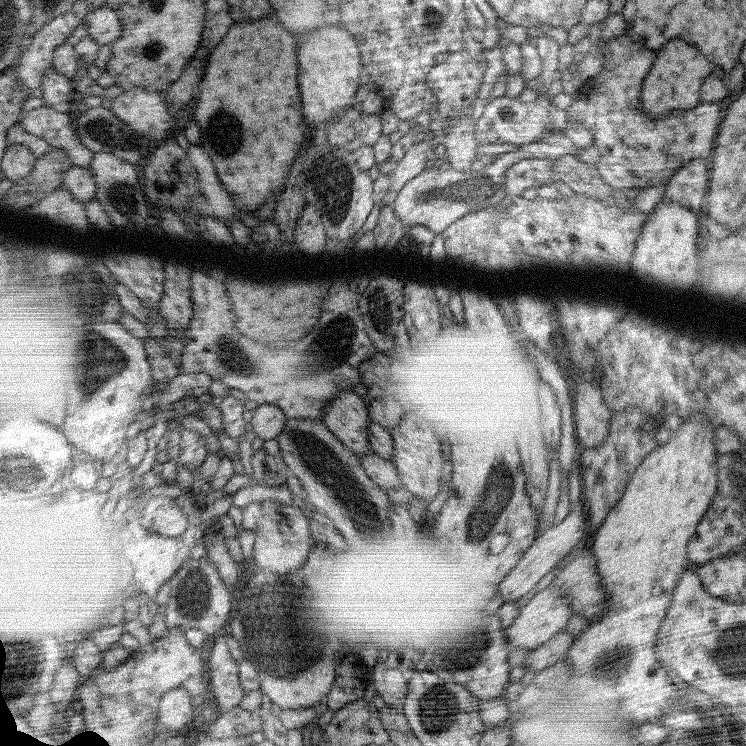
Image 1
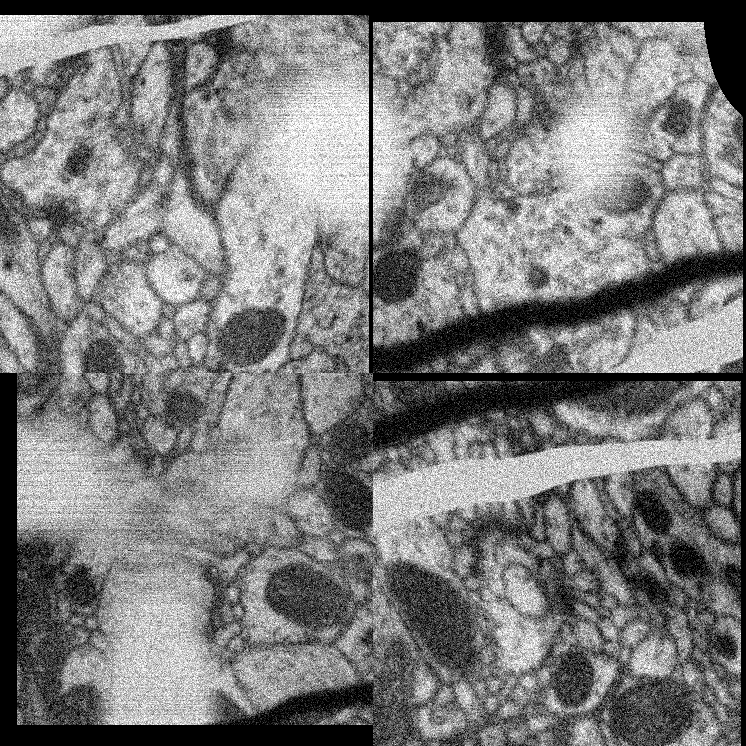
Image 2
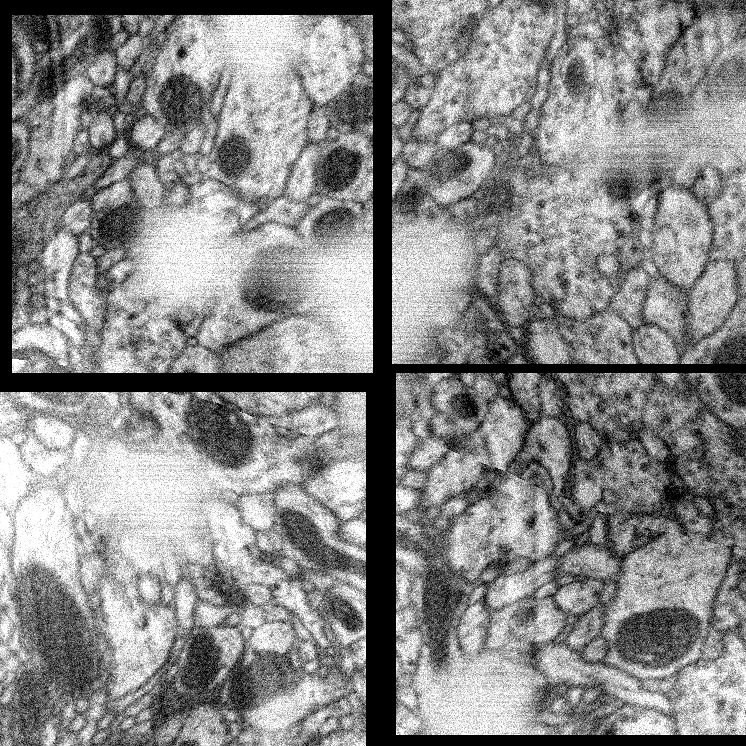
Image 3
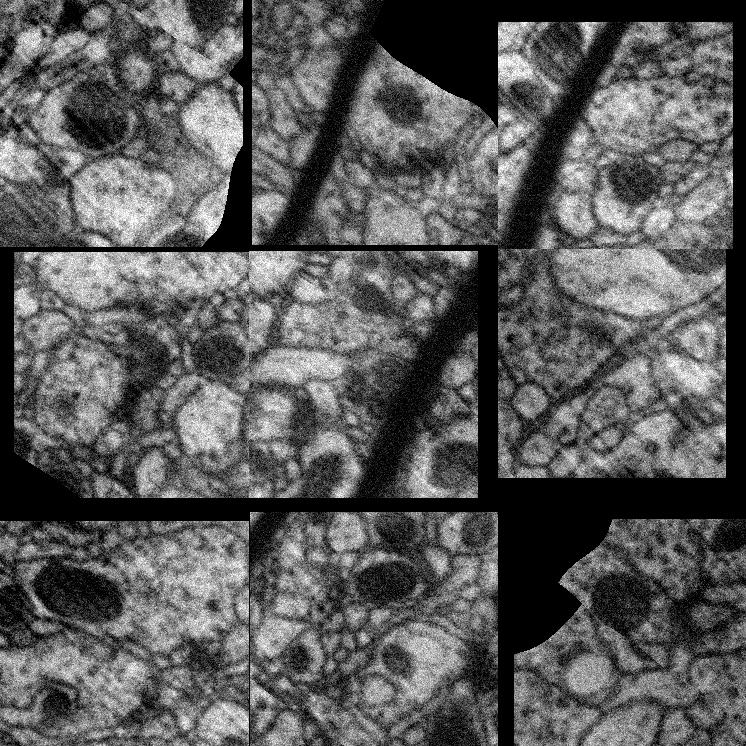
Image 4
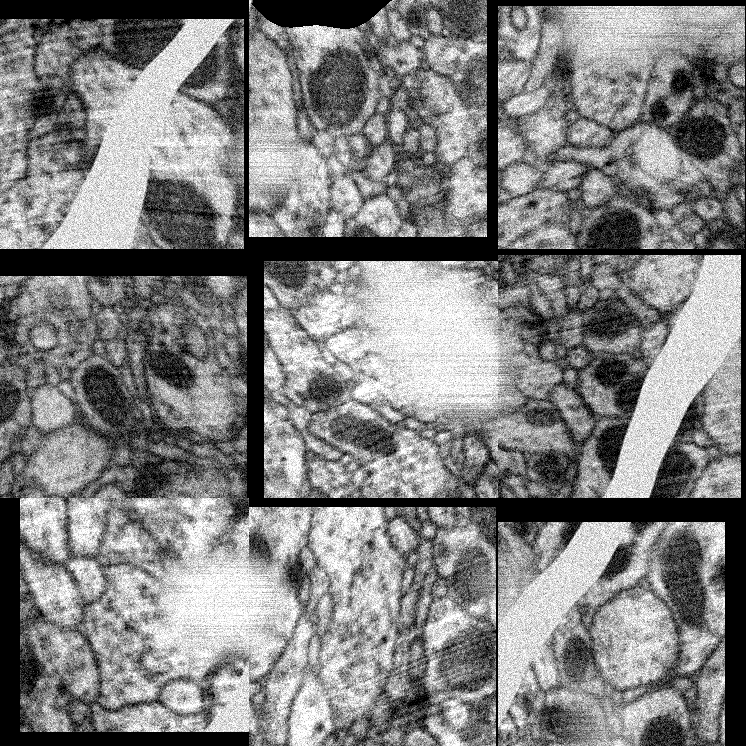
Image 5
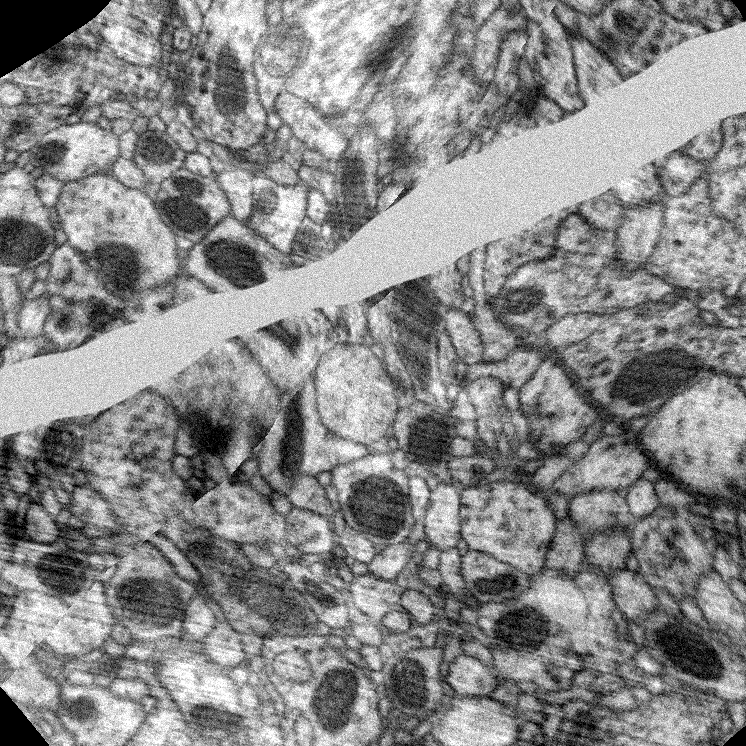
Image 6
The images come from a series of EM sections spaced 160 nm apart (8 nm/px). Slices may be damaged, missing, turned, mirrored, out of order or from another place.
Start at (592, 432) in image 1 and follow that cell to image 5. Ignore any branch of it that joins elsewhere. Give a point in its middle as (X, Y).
(182, 699)

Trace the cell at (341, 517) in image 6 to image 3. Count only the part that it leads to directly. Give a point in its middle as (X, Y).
(257, 511)

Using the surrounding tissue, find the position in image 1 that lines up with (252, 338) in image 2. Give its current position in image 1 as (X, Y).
(614, 660)

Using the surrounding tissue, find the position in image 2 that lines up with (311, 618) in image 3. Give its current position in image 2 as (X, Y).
(688, 646)

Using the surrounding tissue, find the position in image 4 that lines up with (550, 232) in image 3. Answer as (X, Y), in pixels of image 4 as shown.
(189, 609)

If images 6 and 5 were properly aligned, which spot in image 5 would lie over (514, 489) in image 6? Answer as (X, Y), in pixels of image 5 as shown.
(585, 63)

